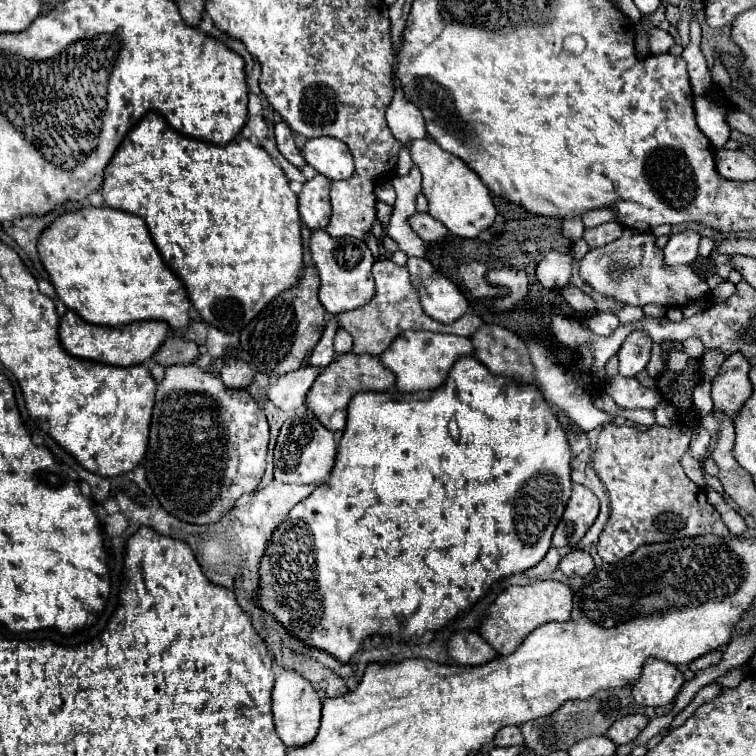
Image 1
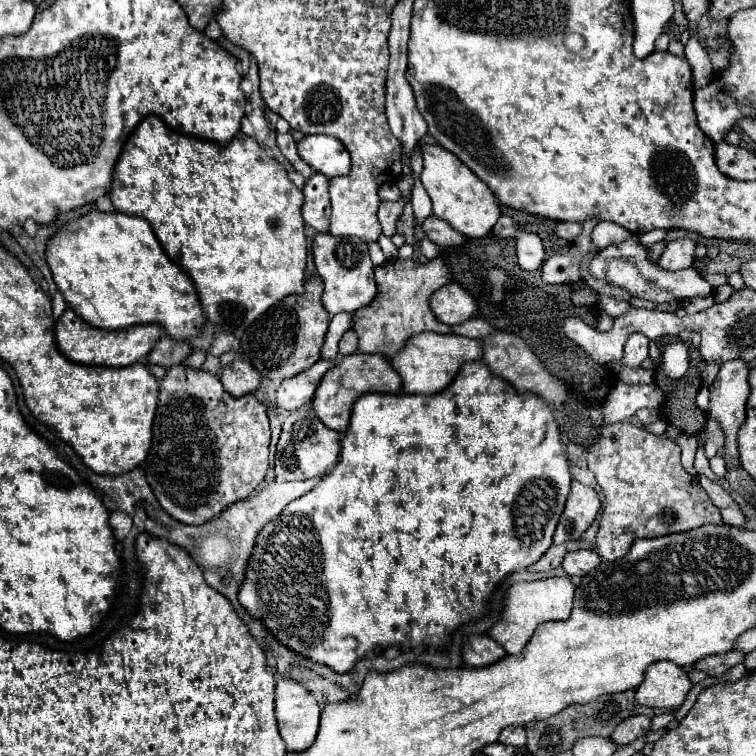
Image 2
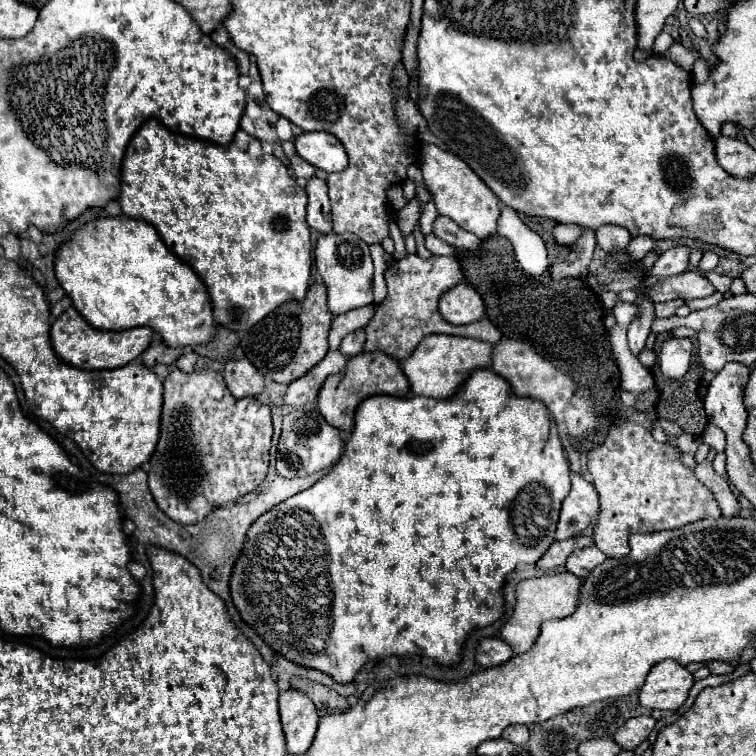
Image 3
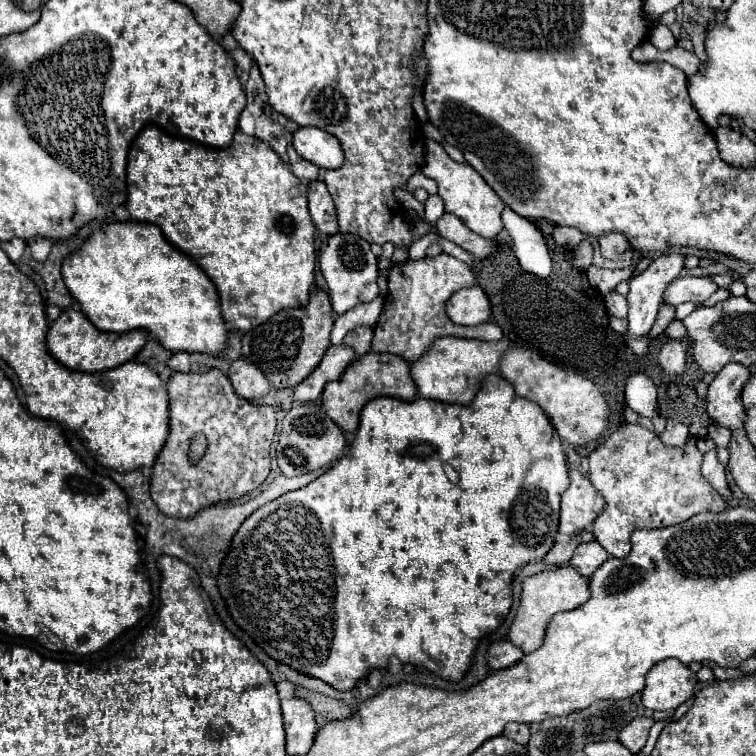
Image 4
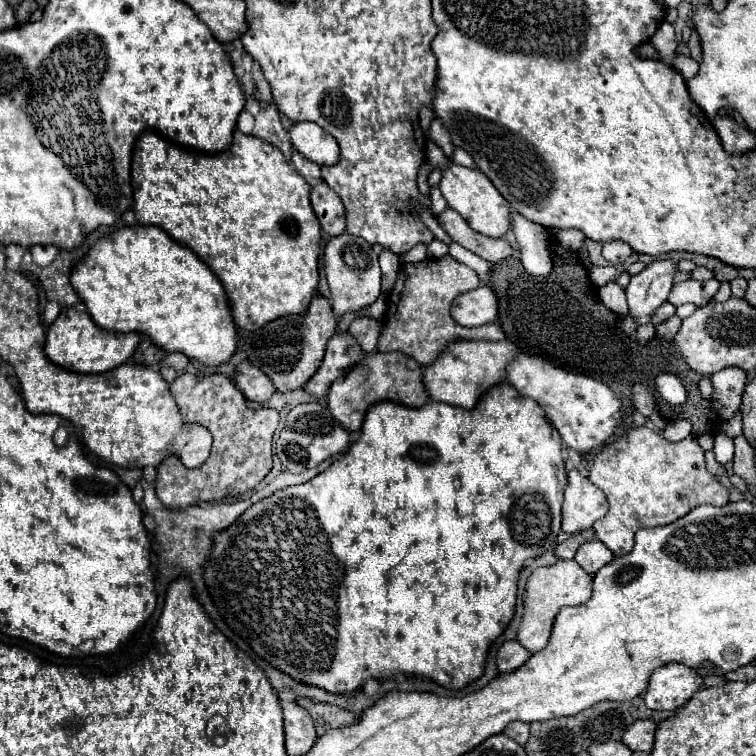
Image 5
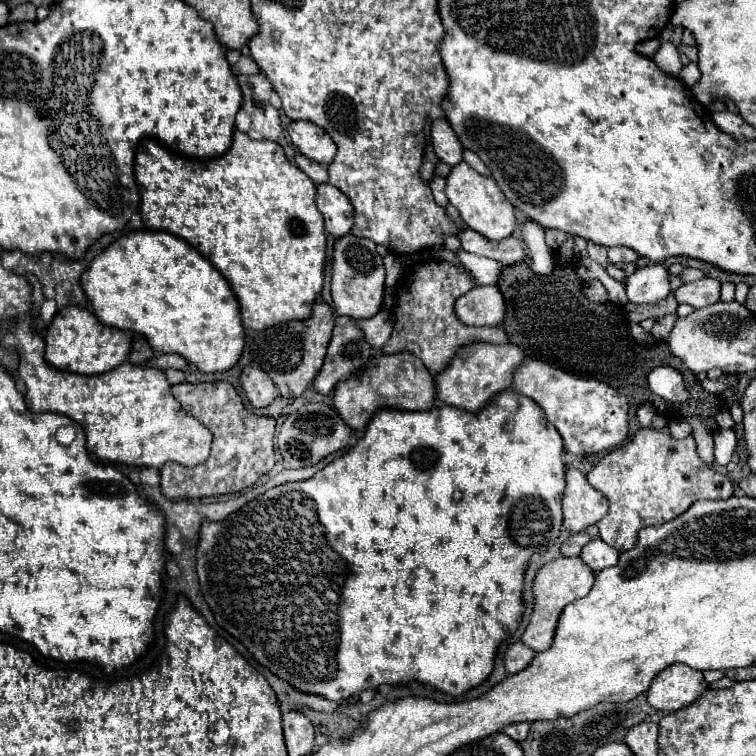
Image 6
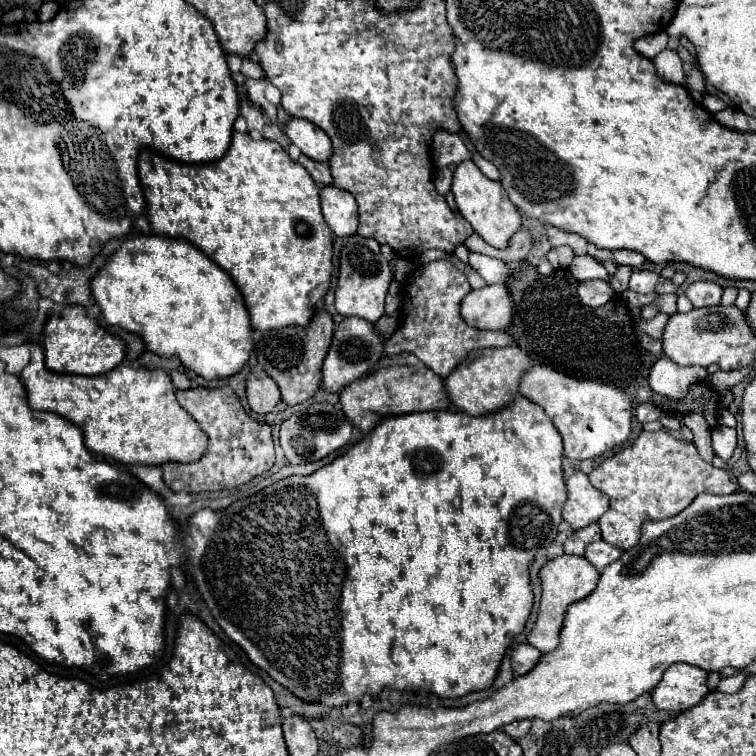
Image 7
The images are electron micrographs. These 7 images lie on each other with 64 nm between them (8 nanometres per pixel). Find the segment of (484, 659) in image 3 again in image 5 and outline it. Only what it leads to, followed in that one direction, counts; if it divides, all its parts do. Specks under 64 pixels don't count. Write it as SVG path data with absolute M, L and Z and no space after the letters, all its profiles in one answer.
M516 640L514 642L504 642L498 656L496 656L496 662L498 662L498 670L500 672L514 672L518 670L532 654L520 646Z

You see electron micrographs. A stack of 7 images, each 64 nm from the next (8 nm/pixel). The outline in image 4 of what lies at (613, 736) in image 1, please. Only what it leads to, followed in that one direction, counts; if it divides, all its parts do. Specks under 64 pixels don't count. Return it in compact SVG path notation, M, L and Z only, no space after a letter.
M634 718L626 728L624 732L620 732L618 740L630 748L630 752L640 752L644 746L646 746L646 740L648 740L648 732L652 728L654 720L652 718Z

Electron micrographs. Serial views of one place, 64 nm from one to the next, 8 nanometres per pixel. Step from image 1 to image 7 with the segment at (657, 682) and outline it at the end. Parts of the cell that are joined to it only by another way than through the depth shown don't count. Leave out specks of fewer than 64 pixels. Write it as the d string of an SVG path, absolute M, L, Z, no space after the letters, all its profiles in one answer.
M672 664L662 682L652 690L652 700L658 710L684 712L704 700L708 694L708 672L690 664Z

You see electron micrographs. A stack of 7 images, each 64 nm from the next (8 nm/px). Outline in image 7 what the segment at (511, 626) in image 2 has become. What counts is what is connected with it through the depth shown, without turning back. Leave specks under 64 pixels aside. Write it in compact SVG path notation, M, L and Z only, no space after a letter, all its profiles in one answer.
M562 554L554 560L548 560L540 570L542 602L540 602L540 610L538 610L538 620L528 634L528 644L538 648L542 654L556 650L560 644L560 630L562 630L562 622L564 622L564 614L566 614L568 606L574 604L576 600L590 596L598 584L598 578L600 578L600 572L596 568L592 568L592 564L588 564L588 560L584 556Z

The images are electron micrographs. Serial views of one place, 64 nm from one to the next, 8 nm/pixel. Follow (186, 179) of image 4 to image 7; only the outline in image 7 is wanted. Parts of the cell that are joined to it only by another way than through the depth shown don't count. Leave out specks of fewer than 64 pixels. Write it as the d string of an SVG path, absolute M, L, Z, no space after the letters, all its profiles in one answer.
M234 132L228 152L220 160L210 162L210 166L208 164L180 164L178 160L164 158L152 150L144 150L140 154L140 162L138 162L138 178L140 178L140 186L144 190L144 196L146 196L148 218L150 218L154 234L168 236L168 238L184 238L190 244L194 244L198 250L202 250L206 256L210 256L210 260L214 260L220 268L224 268L232 276L234 284L238 286L238 290L242 292L242 296L246 300L246 308L250 312L250 322L252 322L254 330L280 330L280 328L288 328L288 326L306 326L312 320L316 306L320 304L320 300L324 300L326 292L330 290L330 280L332 280L332 272L334 272L334 264L332 264L334 236L332 236L332 232L322 216L322 210L320 210L318 184L298 162L290 160L286 150L278 142L264 140L264 138L252 140L250 134Z

